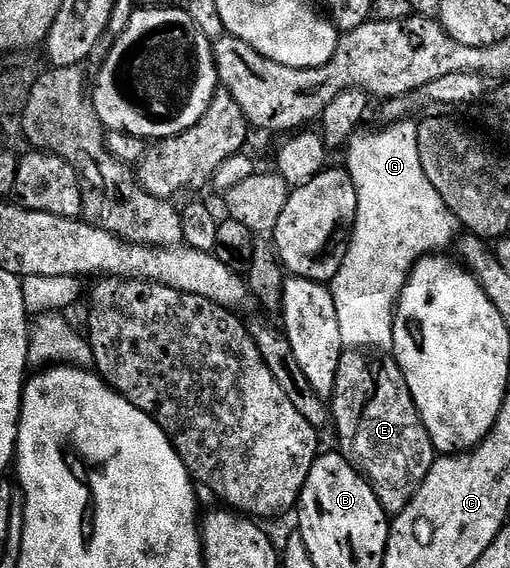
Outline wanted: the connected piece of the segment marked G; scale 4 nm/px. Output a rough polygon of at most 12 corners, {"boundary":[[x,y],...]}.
{"boundary":[[415,119],[362,137],[330,287],[345,349],[396,340],[412,269],[457,239]]}

